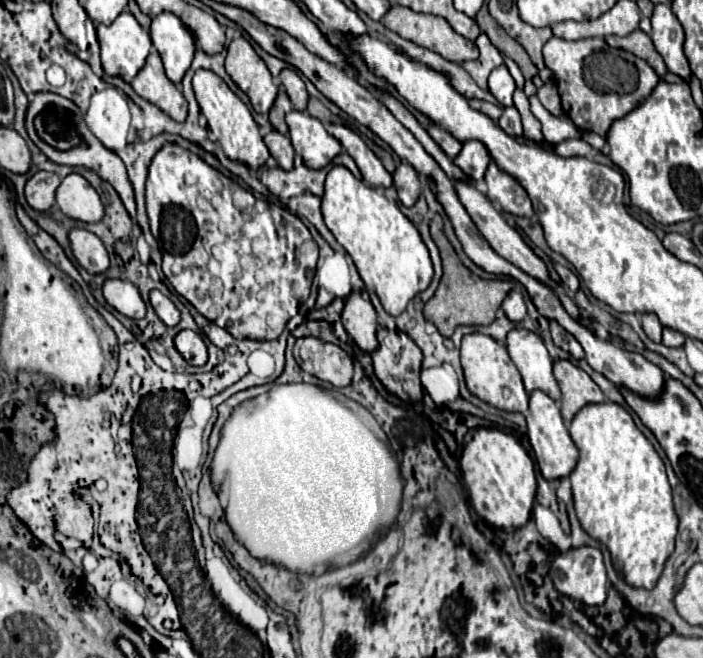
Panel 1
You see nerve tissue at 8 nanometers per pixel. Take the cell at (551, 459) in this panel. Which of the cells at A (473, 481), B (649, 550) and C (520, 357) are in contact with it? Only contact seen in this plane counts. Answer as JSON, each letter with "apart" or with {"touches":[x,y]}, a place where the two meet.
{"A":{"touches":[534,461]},"B":{"touches":[575,446]},"C":{"touches":[545,394]}}

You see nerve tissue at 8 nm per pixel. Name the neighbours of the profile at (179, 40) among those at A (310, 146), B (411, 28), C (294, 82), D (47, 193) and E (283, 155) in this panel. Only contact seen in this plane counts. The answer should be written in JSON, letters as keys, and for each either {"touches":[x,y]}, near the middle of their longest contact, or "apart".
{"A":"apart","B":"apart","C":"apart","D":"apart","E":"apart"}

